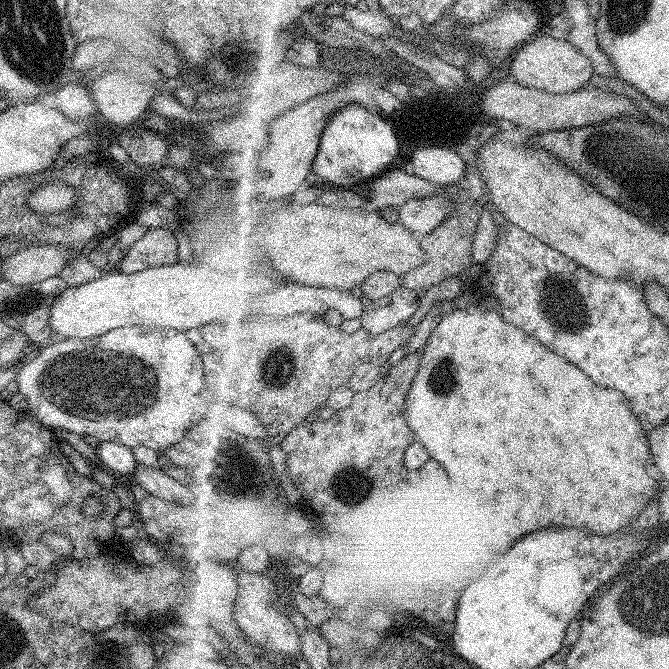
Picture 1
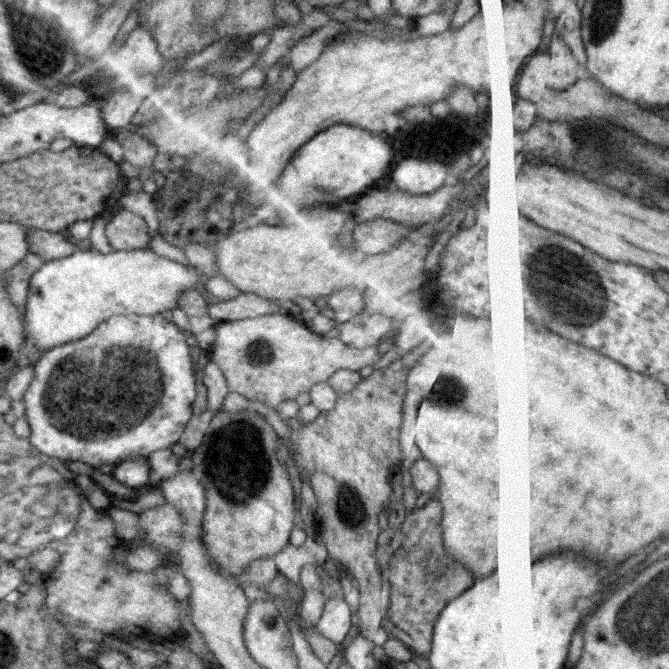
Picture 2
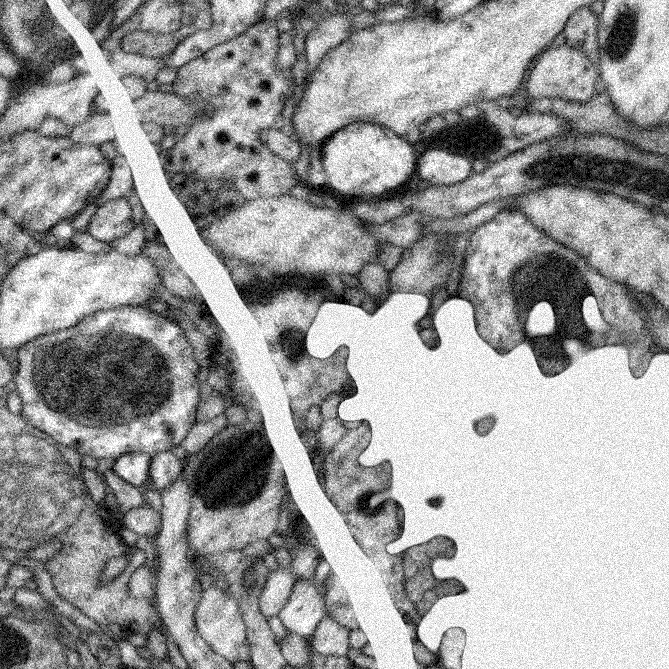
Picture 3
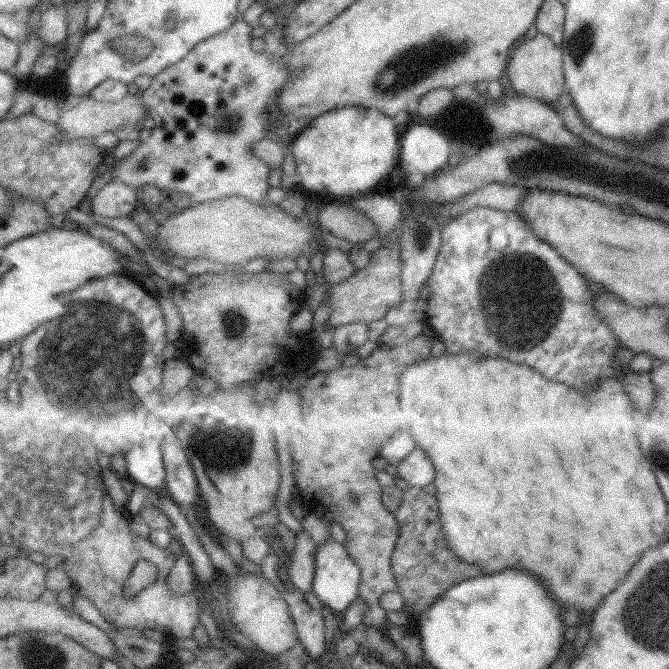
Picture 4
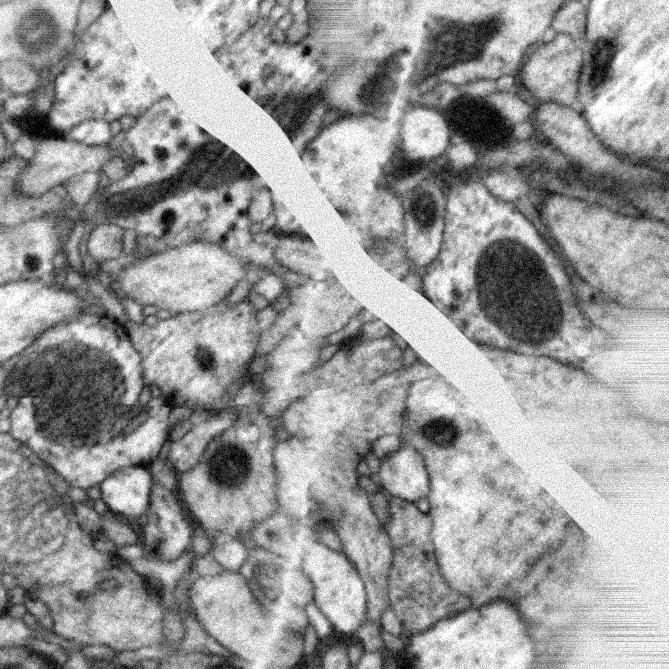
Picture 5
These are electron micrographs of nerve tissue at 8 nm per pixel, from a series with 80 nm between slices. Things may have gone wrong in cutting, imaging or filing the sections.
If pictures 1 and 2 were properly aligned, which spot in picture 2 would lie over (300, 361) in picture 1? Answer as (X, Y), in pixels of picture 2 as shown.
(286, 356)

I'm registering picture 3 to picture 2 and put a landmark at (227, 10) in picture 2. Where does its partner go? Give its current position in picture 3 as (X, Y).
(250, 0)

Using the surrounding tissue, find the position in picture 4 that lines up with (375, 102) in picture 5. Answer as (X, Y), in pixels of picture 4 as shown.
(370, 92)

